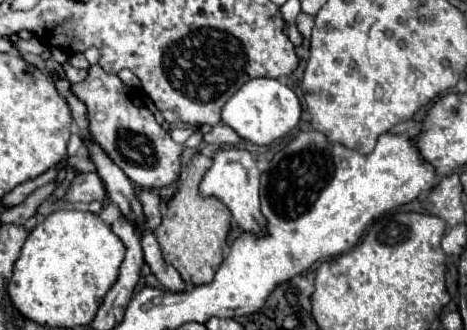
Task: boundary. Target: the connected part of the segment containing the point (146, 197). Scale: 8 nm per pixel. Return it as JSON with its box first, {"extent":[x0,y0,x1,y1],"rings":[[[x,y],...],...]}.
{"extent":[137,189,163,229],"rings":[[[147,189],[139,191],[137,199],[141,201],[143,211],[147,215],[147,223],[143,223],[141,229],[155,229],[161,223],[161,205],[163,205],[161,199],[153,191],[147,191]]]}

